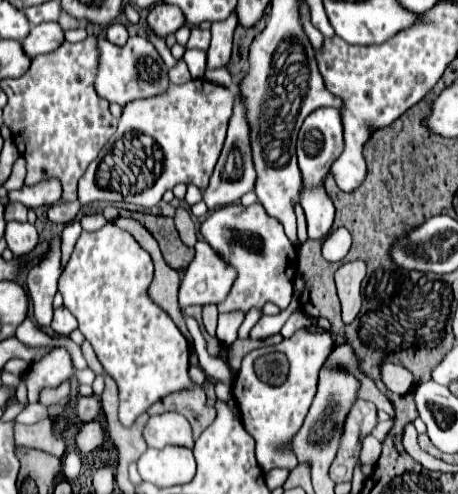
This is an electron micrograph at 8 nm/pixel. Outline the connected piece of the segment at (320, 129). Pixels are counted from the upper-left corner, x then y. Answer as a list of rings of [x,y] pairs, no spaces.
[[[320,107],[312,111],[300,133],[298,133],[298,167],[302,171],[302,189],[300,189],[300,205],[306,213],[306,223],[308,223],[308,237],[310,239],[324,239],[330,233],[332,221],[334,221],[334,205],[328,199],[328,193],[324,189],[324,177],[330,171],[330,165],[340,157],[342,153],[342,121],[340,121],[340,111],[332,107]]]

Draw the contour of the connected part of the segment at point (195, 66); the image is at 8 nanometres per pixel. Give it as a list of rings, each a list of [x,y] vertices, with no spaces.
[[[186,49],[184,61],[186,61],[192,77],[200,77],[200,51],[198,49]]]

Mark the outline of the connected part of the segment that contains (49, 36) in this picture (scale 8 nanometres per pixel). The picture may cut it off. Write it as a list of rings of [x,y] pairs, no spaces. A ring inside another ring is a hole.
[[[40,23],[30,29],[28,37],[22,41],[22,51],[30,59],[42,53],[50,53],[64,41],[64,31],[58,23]]]

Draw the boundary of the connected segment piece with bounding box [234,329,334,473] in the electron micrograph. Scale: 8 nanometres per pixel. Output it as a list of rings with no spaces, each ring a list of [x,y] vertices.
[[[306,329],[296,331],[290,339],[284,339],[280,345],[274,347],[262,347],[260,351],[280,351],[286,355],[290,363],[288,377],[282,385],[268,385],[262,383],[256,373],[250,369],[250,357],[256,357],[256,351],[248,353],[242,361],[242,369],[238,373],[238,379],[234,383],[234,397],[240,407],[242,415],[242,425],[244,429],[256,439],[256,461],[260,463],[260,469],[264,473],[276,469],[276,467],[286,467],[294,469],[298,465],[296,455],[292,455],[290,443],[296,431],[300,431],[304,417],[310,409],[312,399],[316,395],[316,383],[318,383],[318,371],[326,357],[330,355],[334,347],[334,341],[326,333],[308,333]]]

